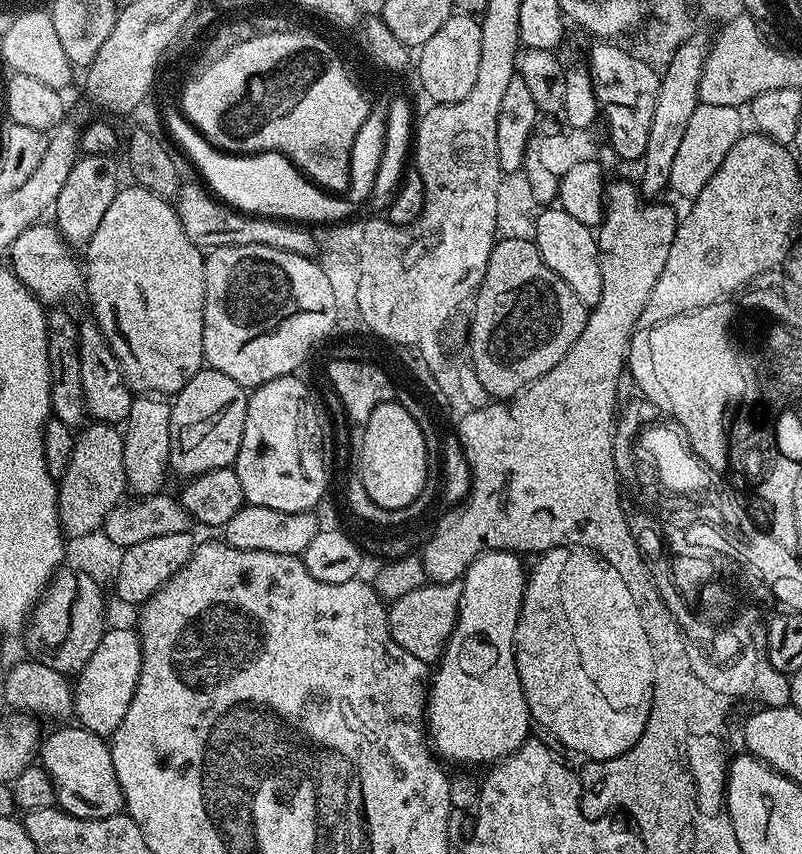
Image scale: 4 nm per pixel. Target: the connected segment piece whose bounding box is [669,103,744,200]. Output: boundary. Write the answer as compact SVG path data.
M702 104L695 108L689 125L686 126L685 136L678 146L677 157L673 161L673 169L670 172L669 189L678 195L693 200L696 198L706 182L717 172L718 166L726 158L726 154L734 146L734 142L743 135L742 112L740 108L732 106Z

